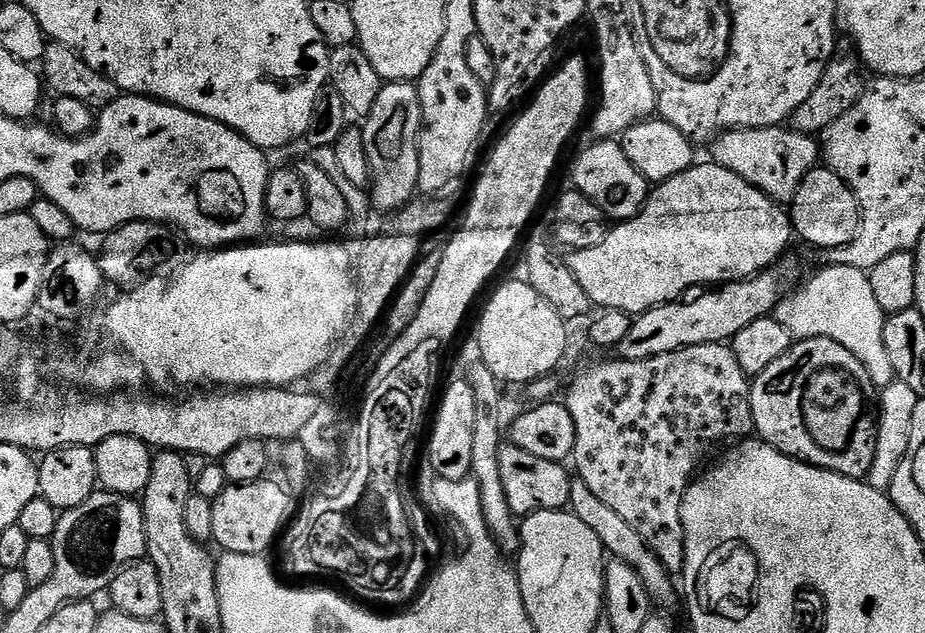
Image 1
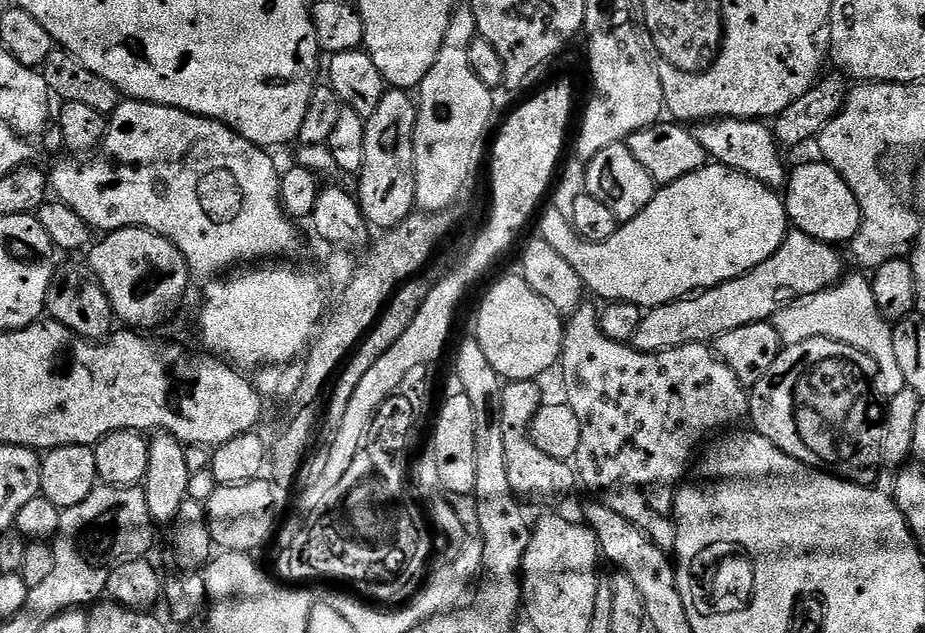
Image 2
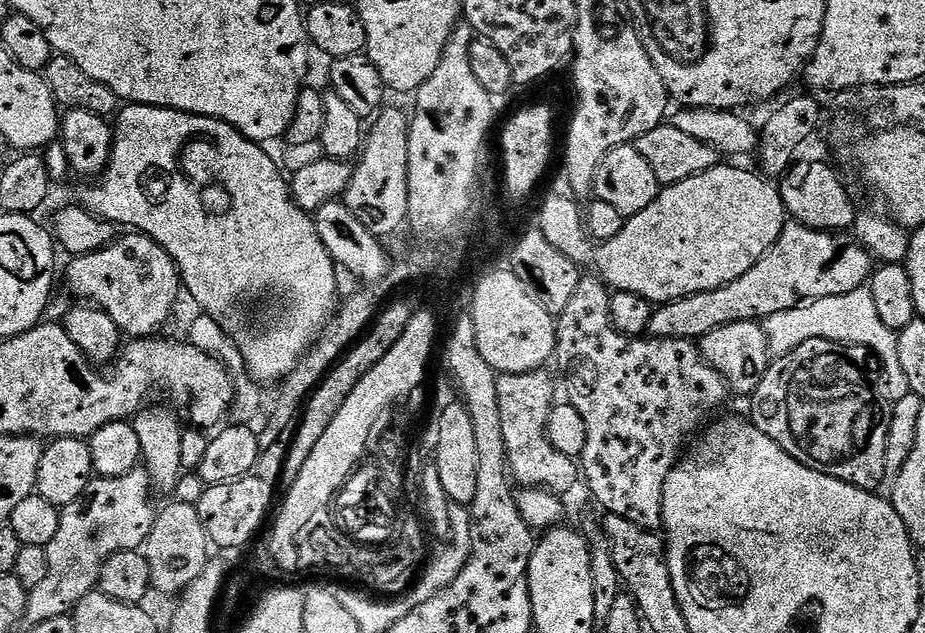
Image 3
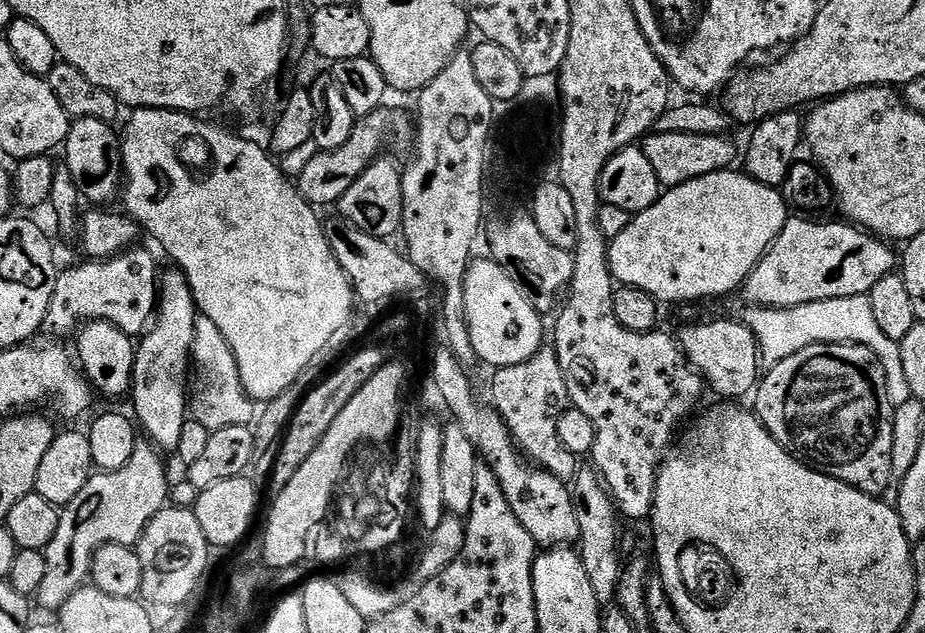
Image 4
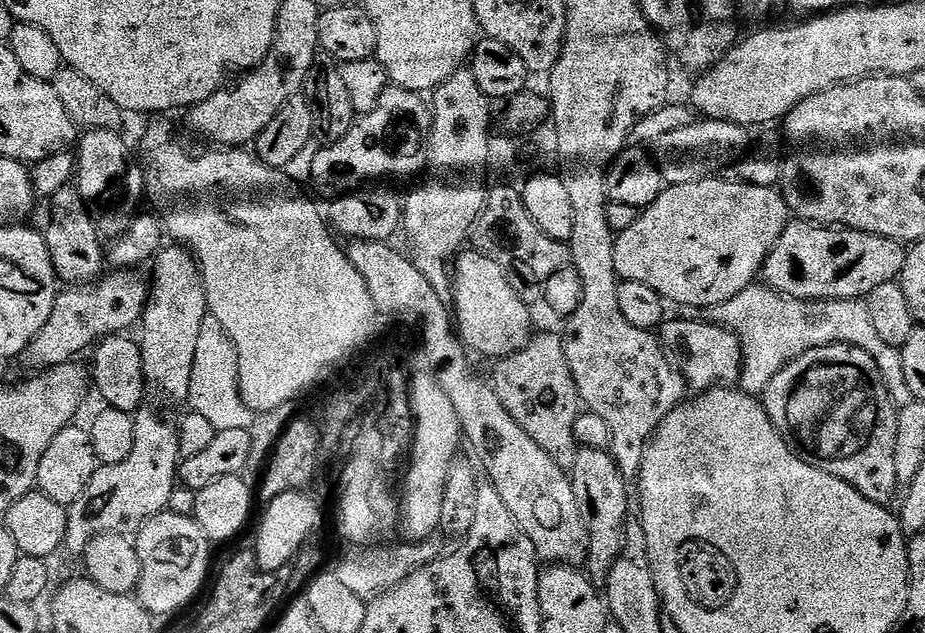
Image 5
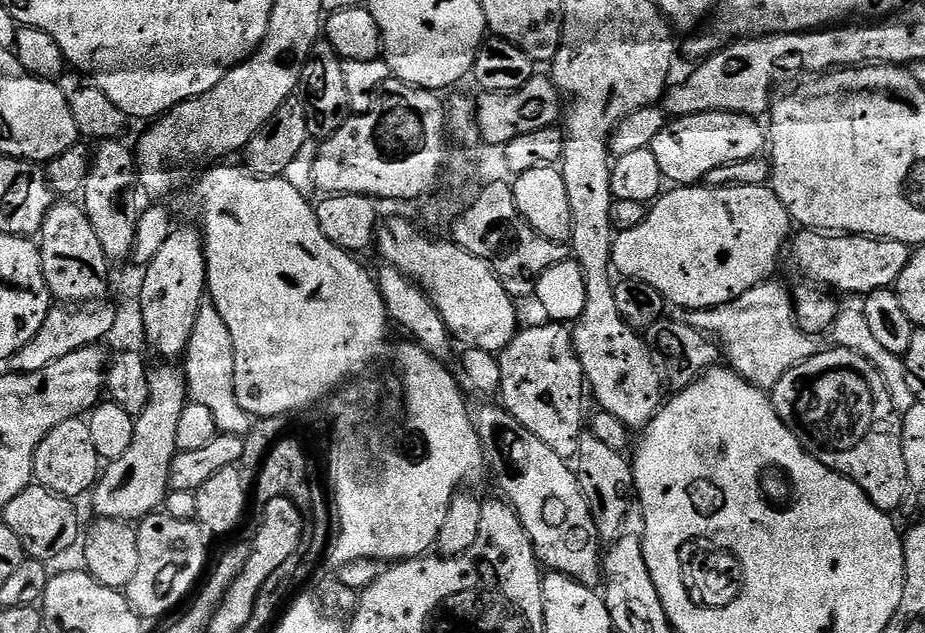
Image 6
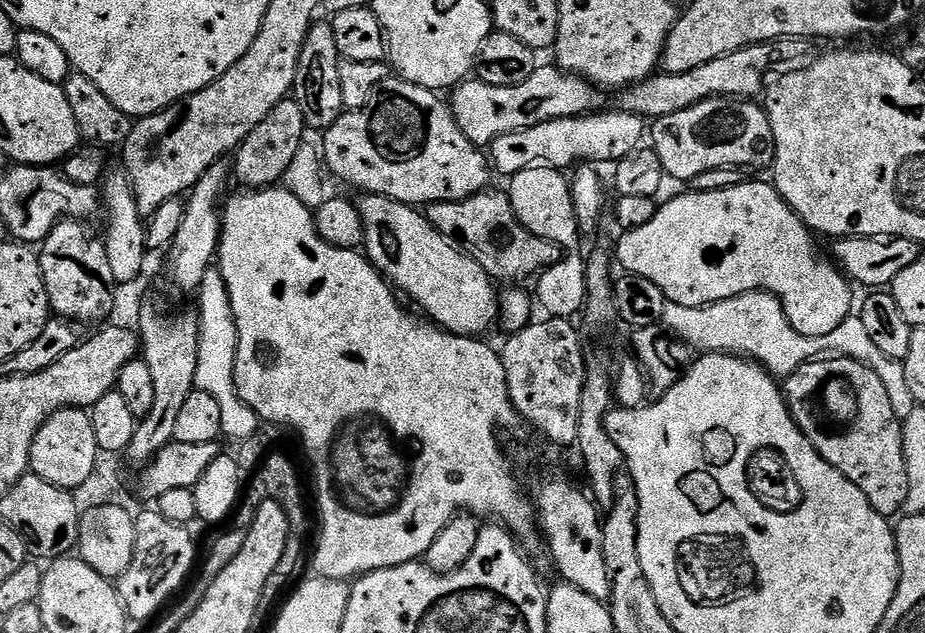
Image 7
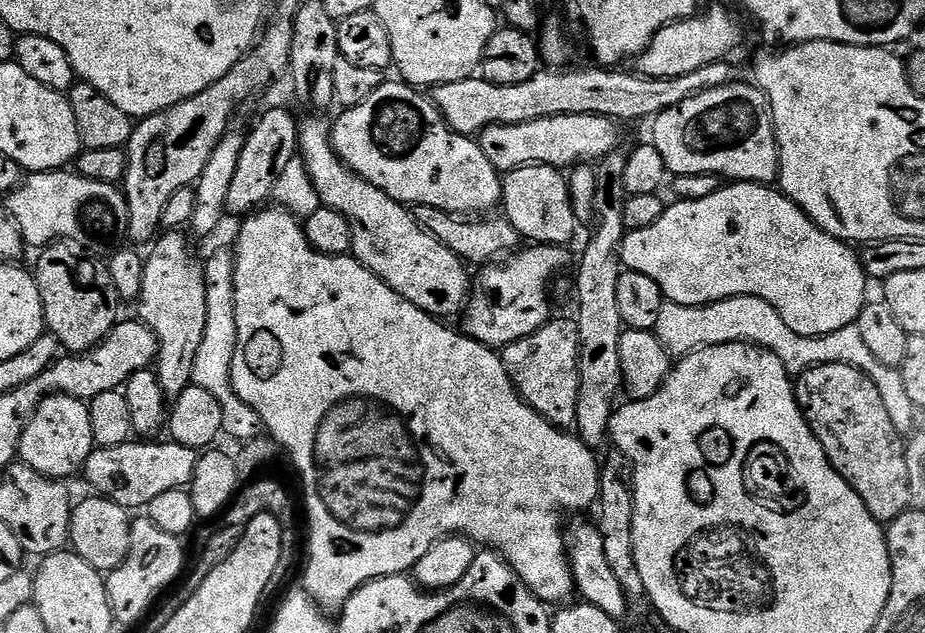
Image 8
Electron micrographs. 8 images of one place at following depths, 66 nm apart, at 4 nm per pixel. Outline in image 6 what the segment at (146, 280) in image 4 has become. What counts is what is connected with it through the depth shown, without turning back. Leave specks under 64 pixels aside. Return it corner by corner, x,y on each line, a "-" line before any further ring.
100,302
95,306
53,306
48,312
46,322
42,322
42,330
12,355
10,368
13,372
34,374
50,362
58,362
58,358
66,358
66,354
74,354
74,350
82,350
91,344
107,341
114,326
116,308
108,302

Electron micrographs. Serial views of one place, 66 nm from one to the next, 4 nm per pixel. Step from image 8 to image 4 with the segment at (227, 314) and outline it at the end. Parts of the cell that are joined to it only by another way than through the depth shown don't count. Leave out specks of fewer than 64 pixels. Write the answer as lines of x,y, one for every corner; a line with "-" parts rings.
197,315
196,337
192,347
192,358
195,371
200,371
200,412
198,418
208,427
208,431
217,432
226,426
251,425
258,416
258,404
246,395
242,386
242,378
238,374
238,362
234,358
234,350
230,350
230,342
210,322
210,318

